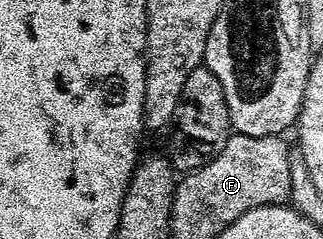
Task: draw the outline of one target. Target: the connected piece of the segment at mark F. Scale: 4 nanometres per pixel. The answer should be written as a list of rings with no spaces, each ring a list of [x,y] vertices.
[[[230,133],[228,143],[207,160],[210,166],[210,213],[229,221],[230,217],[240,219],[248,211],[265,205],[285,205],[290,201],[292,171],[289,159],[292,152],[282,142],[281,136],[253,137],[243,133]]]

